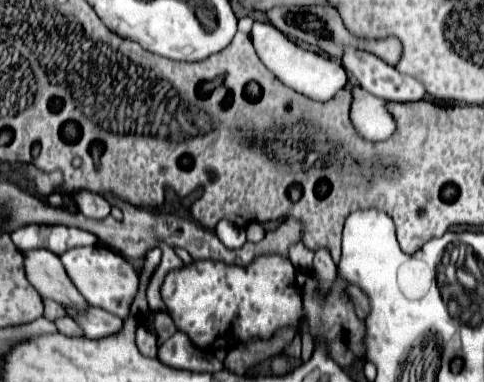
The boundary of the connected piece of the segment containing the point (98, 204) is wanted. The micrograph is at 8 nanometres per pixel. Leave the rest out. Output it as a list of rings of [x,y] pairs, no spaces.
[[[81,191],[75,195],[75,203],[77,203],[79,211],[91,219],[105,219],[111,213],[111,205],[97,193]]]

